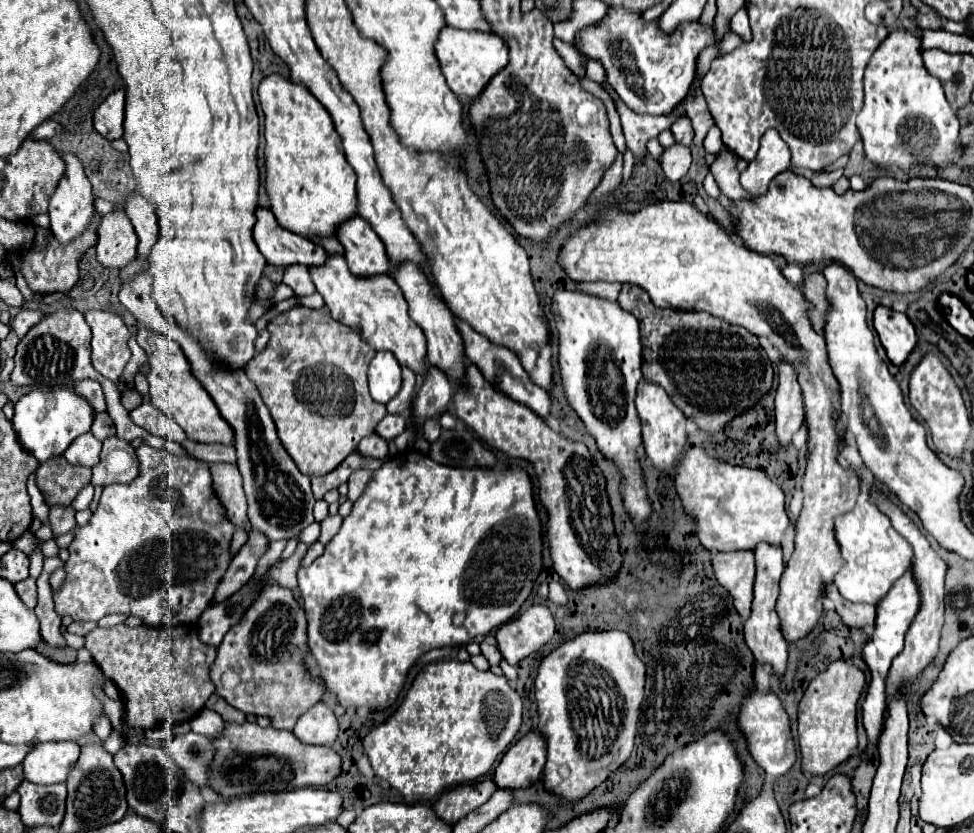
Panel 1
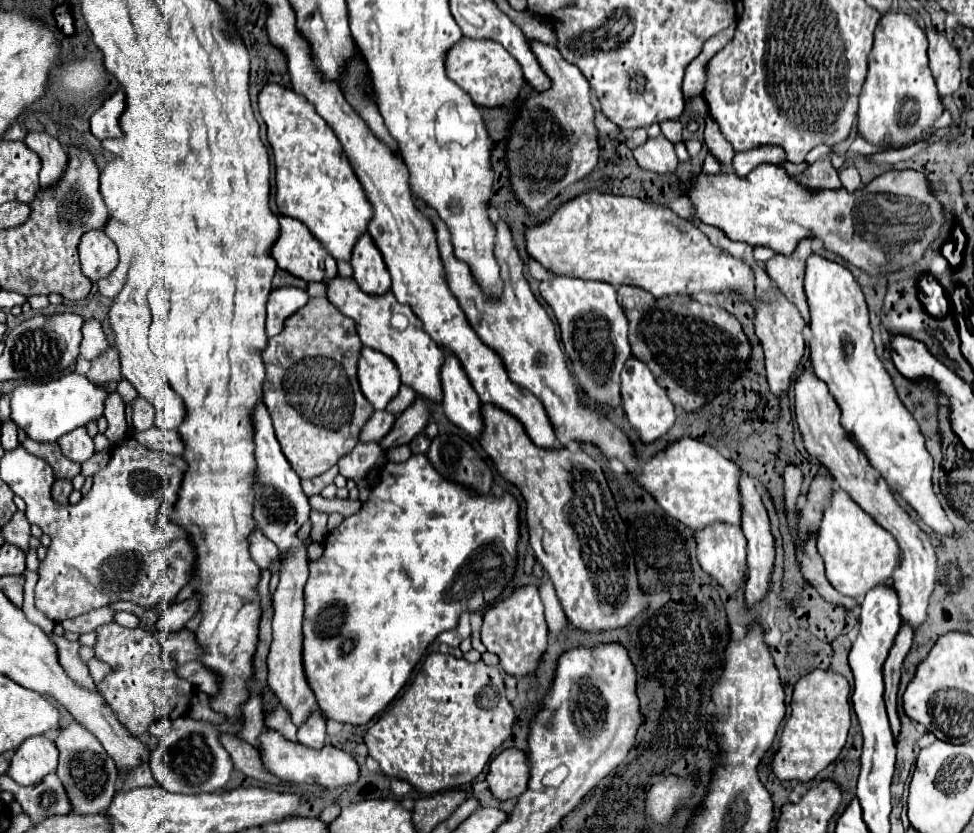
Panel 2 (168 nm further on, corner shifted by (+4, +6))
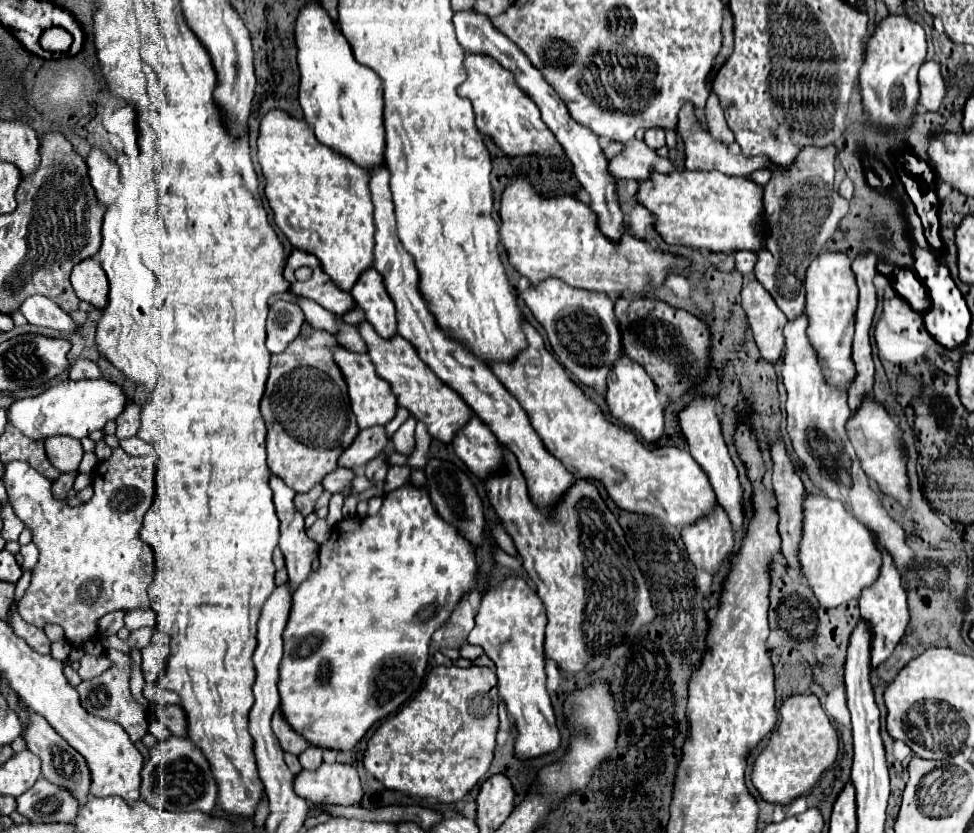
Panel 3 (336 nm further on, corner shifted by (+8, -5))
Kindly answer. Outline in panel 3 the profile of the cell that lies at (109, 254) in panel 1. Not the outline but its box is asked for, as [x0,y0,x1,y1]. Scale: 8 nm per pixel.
[71,256,107,308]

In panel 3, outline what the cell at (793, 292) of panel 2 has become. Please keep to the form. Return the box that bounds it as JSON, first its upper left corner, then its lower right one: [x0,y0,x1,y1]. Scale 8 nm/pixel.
[755,146,849,320]

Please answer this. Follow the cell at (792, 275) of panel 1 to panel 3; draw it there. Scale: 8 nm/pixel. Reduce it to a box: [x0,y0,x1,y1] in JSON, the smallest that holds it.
[735,250,757,274]

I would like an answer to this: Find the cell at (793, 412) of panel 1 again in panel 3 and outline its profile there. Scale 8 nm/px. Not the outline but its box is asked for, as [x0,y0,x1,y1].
[741,280,787,362]

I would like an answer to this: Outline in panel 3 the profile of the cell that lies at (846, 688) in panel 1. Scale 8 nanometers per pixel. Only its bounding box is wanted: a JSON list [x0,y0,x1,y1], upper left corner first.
[751,694,839,804]

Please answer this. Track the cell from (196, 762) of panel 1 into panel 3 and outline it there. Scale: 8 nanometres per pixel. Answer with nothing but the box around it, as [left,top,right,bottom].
[141,736,217,812]

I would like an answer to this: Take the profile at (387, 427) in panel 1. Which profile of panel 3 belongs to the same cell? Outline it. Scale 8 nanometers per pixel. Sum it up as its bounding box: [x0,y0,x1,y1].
[339,426,389,468]

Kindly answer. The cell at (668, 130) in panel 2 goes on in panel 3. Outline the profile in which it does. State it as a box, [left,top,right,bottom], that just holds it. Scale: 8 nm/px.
[645,128,665,148]

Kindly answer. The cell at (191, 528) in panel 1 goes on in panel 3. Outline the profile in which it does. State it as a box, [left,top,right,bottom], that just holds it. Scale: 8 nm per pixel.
[3,448,155,646]

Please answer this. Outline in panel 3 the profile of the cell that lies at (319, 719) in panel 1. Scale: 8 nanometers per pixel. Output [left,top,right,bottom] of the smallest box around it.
[299,746,323,770]

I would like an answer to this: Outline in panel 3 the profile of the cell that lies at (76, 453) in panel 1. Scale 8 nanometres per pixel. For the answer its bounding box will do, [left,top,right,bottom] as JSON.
[45,436,83,472]

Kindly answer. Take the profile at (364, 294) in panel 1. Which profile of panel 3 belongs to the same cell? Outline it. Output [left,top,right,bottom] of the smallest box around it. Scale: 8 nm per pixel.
[357,320,471,442]

